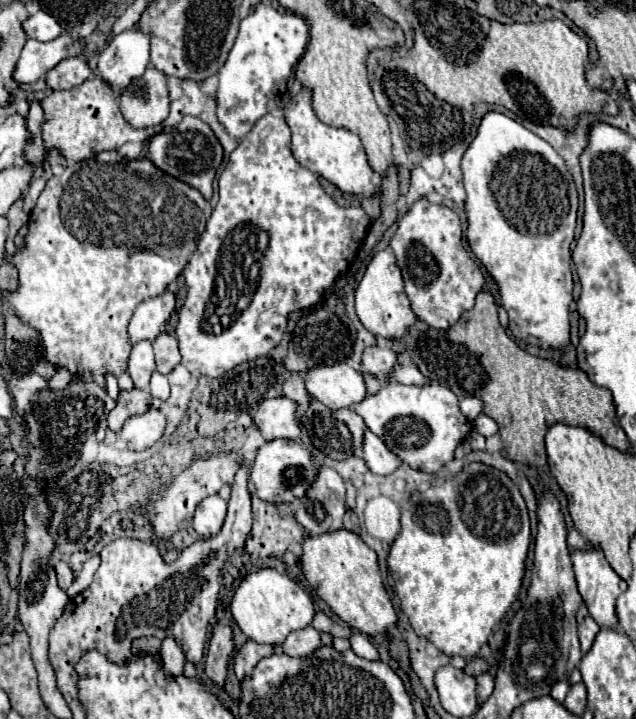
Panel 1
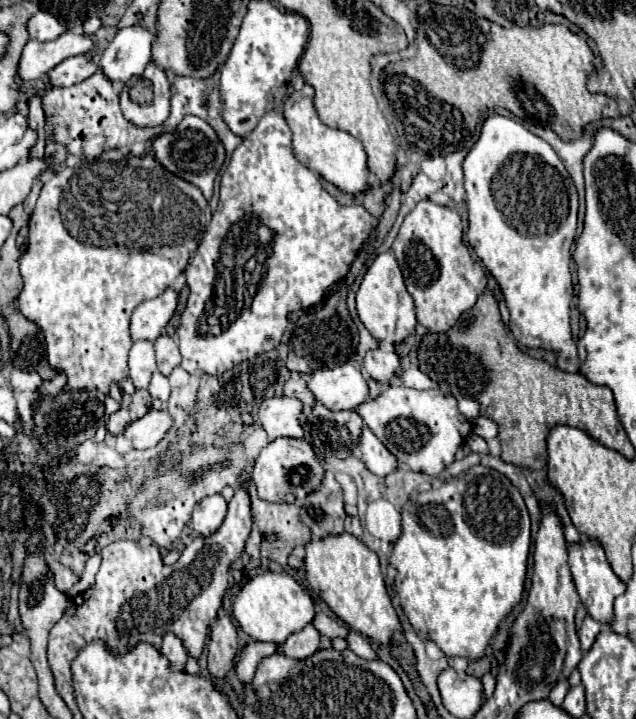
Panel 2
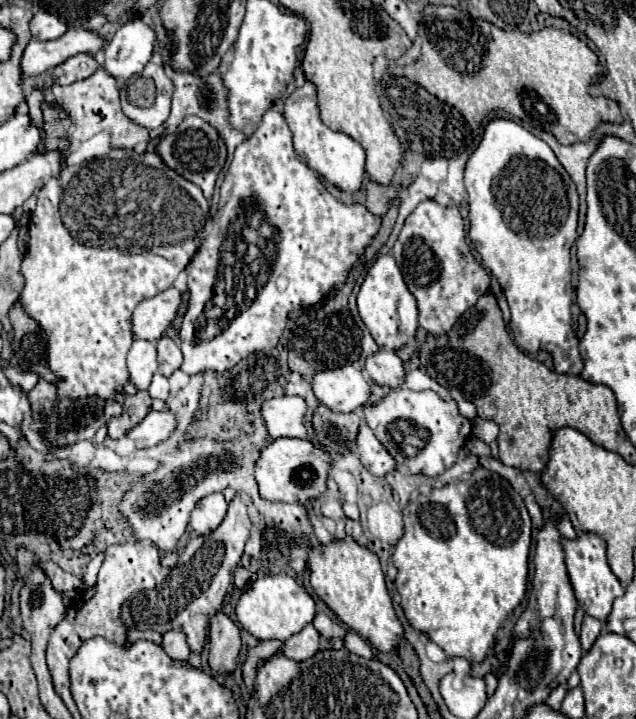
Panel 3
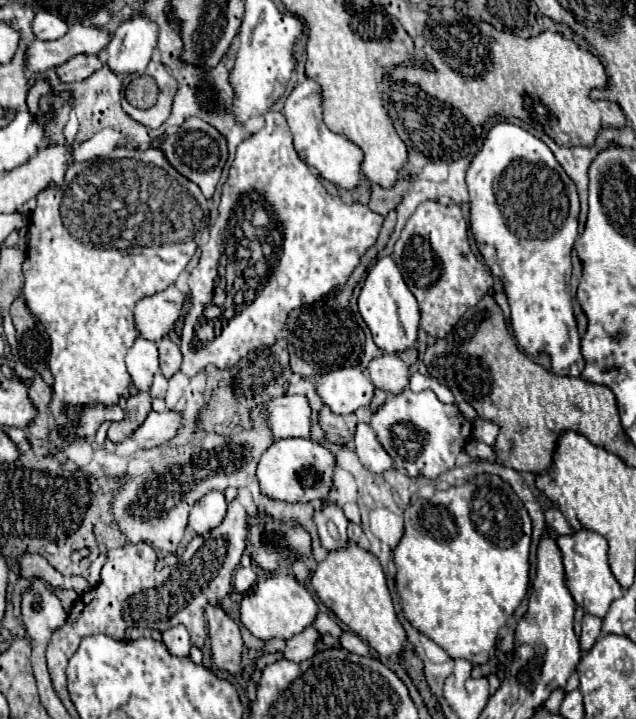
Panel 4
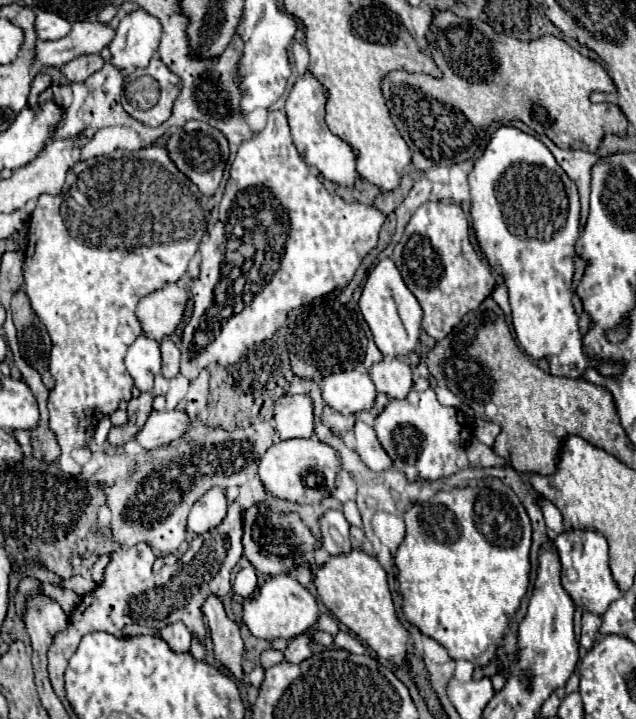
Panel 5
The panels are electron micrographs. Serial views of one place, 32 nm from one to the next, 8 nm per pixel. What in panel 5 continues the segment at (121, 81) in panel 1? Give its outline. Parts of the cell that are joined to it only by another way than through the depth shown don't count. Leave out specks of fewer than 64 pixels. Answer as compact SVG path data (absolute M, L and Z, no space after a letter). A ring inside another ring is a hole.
M142 8L132 10L120 20L116 36L110 44L112 64L126 72L132 68L144 68L158 50L160 36L162 26L156 16L144 12Z

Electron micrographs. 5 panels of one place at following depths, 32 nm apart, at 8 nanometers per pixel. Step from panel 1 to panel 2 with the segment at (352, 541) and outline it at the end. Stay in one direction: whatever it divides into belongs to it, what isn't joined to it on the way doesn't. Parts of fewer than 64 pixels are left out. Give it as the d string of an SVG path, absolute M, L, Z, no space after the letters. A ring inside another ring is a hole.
M352 534L328 536L306 544L304 570L312 590L330 606L330 610L344 620L352 630L370 638L378 646L390 646L394 632L400 632L400 620L392 608L386 584L380 572L376 552L358 542Z

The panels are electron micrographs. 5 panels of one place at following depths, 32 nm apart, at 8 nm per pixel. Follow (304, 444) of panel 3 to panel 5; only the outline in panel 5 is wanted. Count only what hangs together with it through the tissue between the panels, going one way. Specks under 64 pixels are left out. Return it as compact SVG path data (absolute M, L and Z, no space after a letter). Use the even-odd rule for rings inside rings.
M292 438L274 444L260 460L260 480L276 498L298 504L320 504L336 490L336 480L342 470L338 452L318 438Z

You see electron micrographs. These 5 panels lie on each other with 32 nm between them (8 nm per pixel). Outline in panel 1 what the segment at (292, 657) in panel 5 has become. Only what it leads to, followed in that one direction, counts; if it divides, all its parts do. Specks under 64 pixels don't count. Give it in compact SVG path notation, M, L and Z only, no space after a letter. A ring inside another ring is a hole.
M306 626L302 630L292 632L286 642L282 644L284 654L294 658L306 658L320 646L320 632L312 626Z

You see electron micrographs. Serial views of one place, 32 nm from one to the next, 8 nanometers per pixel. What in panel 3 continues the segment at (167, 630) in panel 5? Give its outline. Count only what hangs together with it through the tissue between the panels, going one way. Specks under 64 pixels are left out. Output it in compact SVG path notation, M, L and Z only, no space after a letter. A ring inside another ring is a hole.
M182 628L168 630L168 632L164 634L162 646L164 646L164 650L168 652L168 656L172 656L174 660L188 660L190 648L188 648L186 634L184 634L184 630L182 630Z

